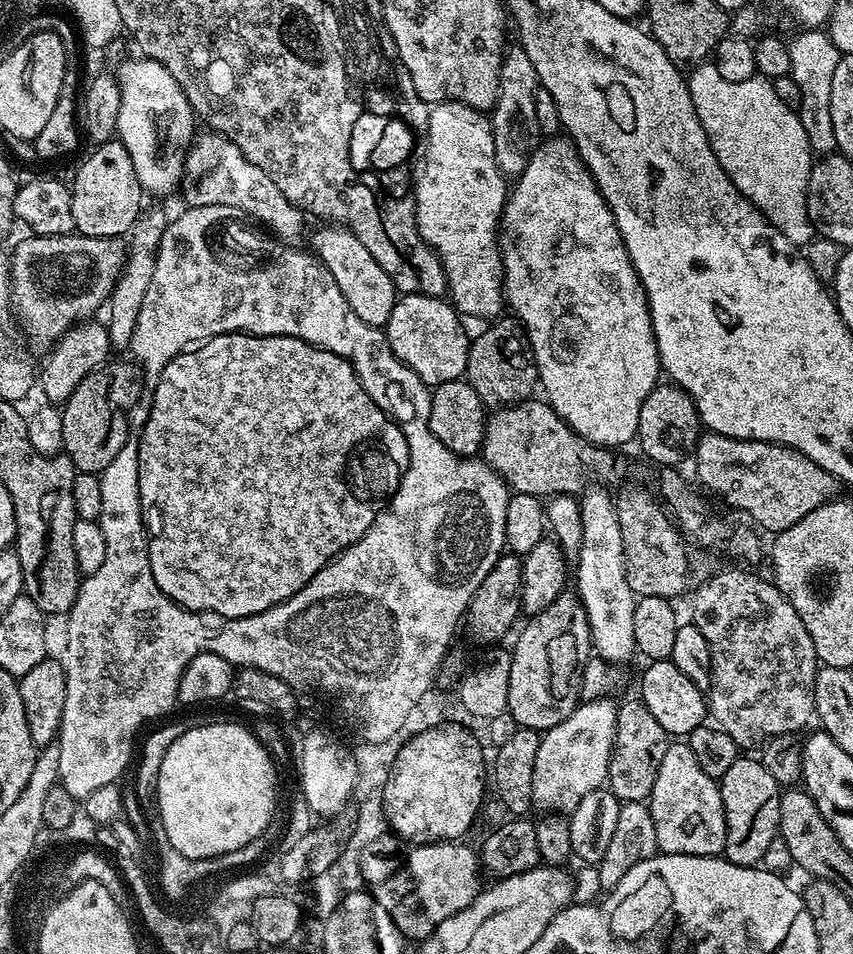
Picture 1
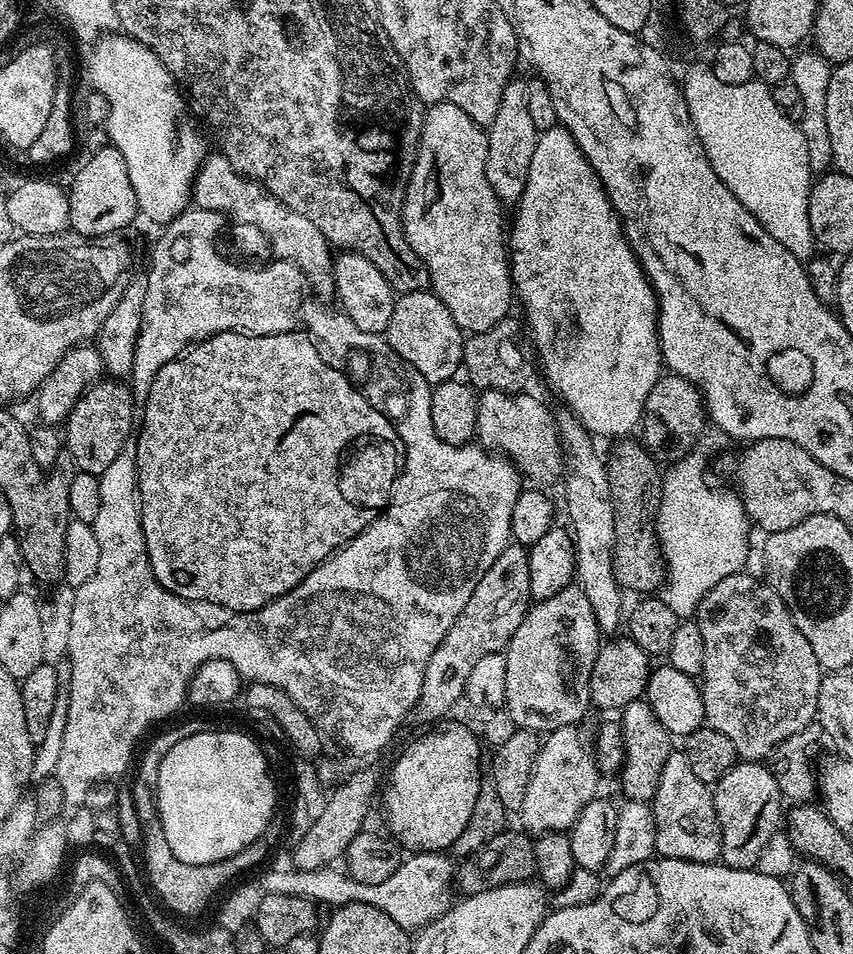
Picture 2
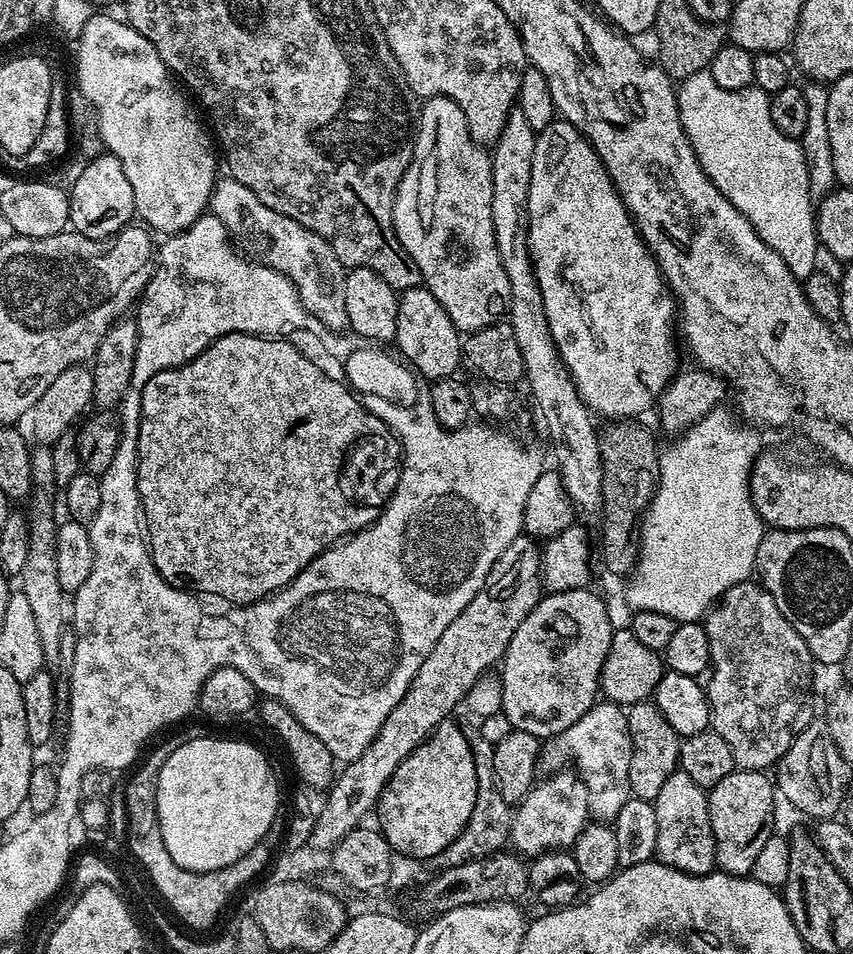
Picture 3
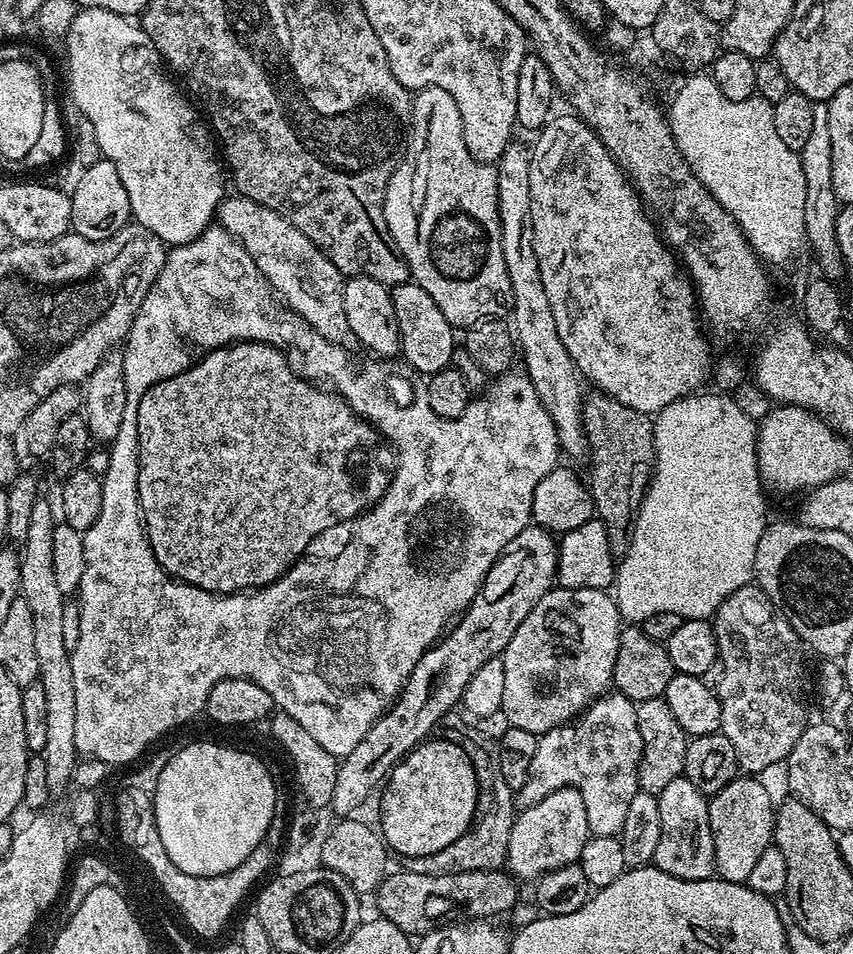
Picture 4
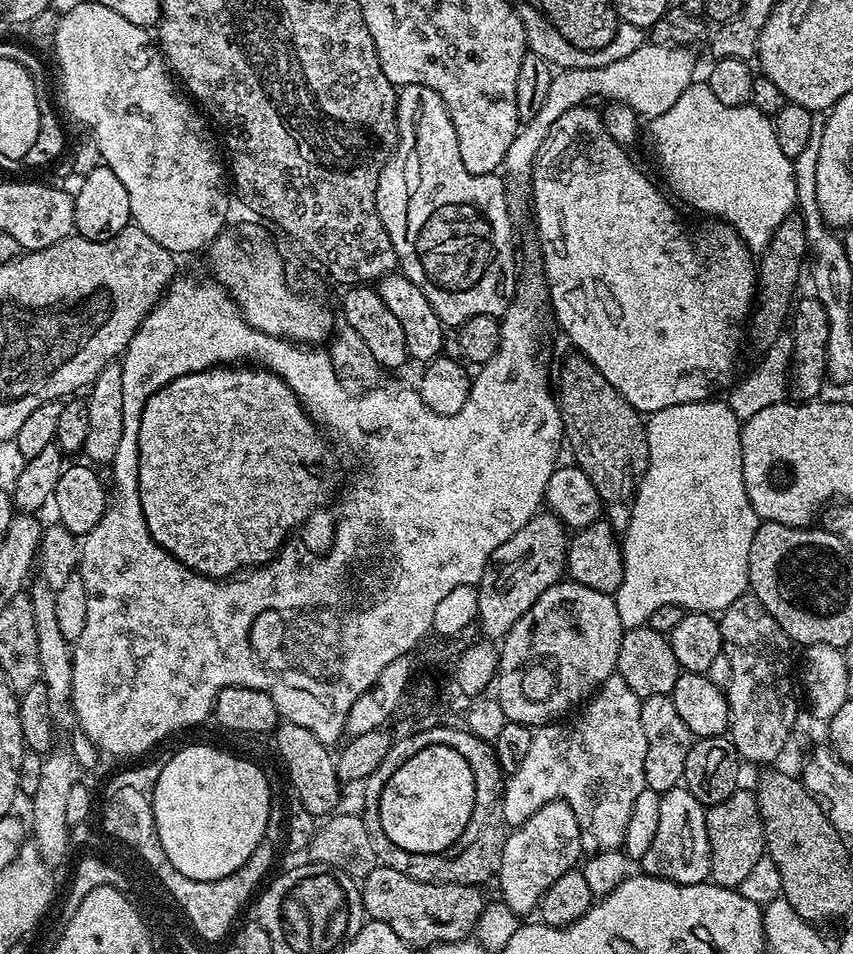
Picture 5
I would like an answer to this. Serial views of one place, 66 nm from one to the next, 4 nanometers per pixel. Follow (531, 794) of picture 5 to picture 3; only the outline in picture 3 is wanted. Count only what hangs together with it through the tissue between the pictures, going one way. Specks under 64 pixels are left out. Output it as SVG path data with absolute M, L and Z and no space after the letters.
M596 702L588 712L583 714L572 726L562 730L553 736L541 747L539 767L545 768L545 773L551 774L567 769L573 760L575 771L584 779L584 785L588 791L588 811L597 821L615 821L618 810L626 806L626 802L632 796L630 790L630 754L632 743L630 742L630 730L628 729L628 713L621 705L611 702Z

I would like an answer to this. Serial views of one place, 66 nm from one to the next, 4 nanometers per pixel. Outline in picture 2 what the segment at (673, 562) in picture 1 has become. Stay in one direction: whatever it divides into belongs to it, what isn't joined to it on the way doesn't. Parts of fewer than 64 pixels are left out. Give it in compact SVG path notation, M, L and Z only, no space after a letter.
M620 438L613 444L616 445L612 453L607 453L606 463L614 502L614 578L621 589L640 592L636 594L652 594L662 580L662 557L656 539L662 468L639 439Z

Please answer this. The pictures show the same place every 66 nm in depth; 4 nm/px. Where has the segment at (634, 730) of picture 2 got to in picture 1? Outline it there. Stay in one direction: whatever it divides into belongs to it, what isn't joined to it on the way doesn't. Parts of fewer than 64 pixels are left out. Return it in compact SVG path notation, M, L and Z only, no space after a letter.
M639 698L620 700L616 709L616 733L612 739L612 757L608 763L606 787L621 802L644 802L654 790L654 778L658 778L658 766L666 754L670 737L662 725L646 710Z

